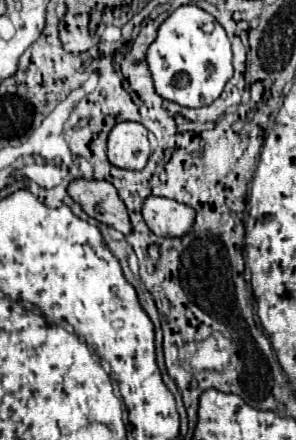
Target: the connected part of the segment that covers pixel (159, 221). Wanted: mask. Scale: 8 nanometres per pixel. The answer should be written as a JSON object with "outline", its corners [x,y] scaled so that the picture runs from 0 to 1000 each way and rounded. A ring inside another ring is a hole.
{"outline":[[[500,448],[480,470],[493,511],[541,539],[622,539],[662,498],[662,480],[561,448]]]}

